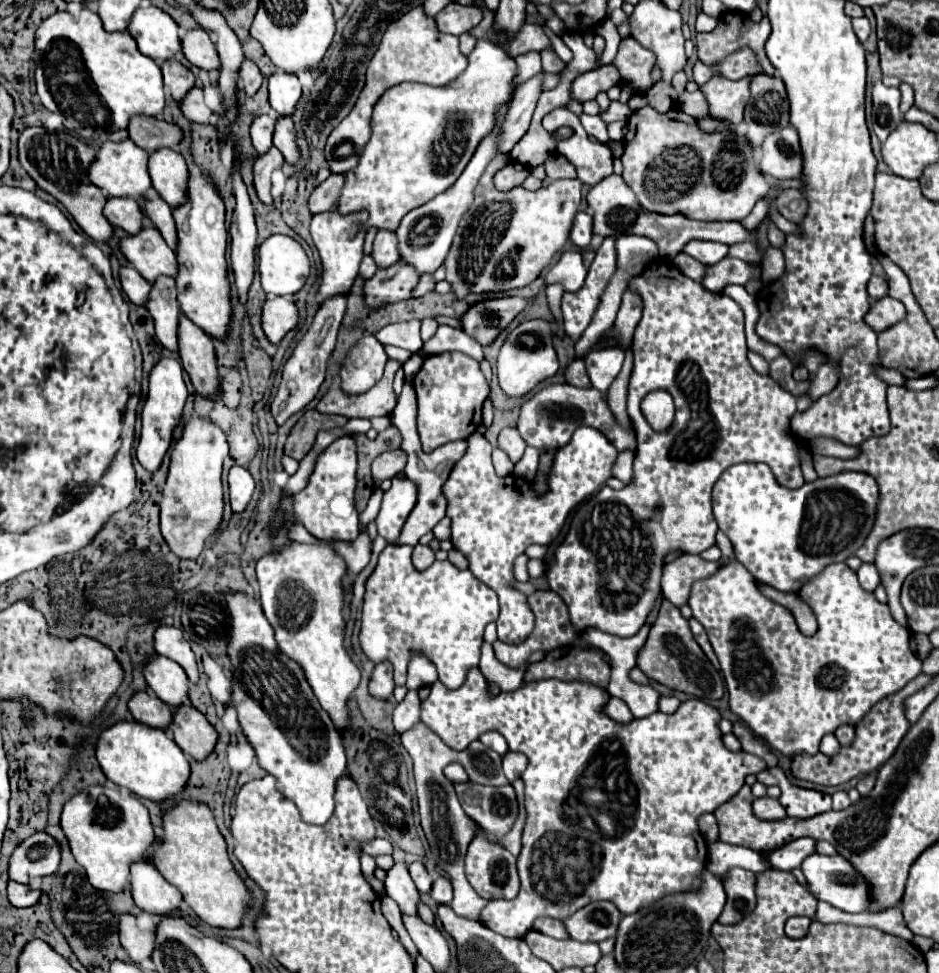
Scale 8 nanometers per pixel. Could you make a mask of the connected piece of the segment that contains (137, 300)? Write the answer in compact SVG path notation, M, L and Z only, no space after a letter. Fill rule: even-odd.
M132 266L120 268L120 284L132 304L142 306L146 302L146 292L150 292L150 284Z

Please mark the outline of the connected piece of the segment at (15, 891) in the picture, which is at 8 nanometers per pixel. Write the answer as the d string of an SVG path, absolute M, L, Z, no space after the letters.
M8 882L8 900L16 908L28 908L34 906L40 898L40 890L30 890L26 884L18 882Z

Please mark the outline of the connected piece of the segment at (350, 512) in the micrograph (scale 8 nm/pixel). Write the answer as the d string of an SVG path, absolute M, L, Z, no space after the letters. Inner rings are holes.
M342 436L326 446L314 464L308 484L302 492L294 494L294 514L300 524L316 538L356 540L358 536L358 512L354 506L356 488L356 442L352 436Z

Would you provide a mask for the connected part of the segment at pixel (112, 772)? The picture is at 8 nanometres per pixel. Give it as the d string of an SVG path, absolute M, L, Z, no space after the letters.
M120 720L104 730L96 742L96 758L108 780L154 802L182 792L190 770L186 756L164 730L150 728L136 720Z

